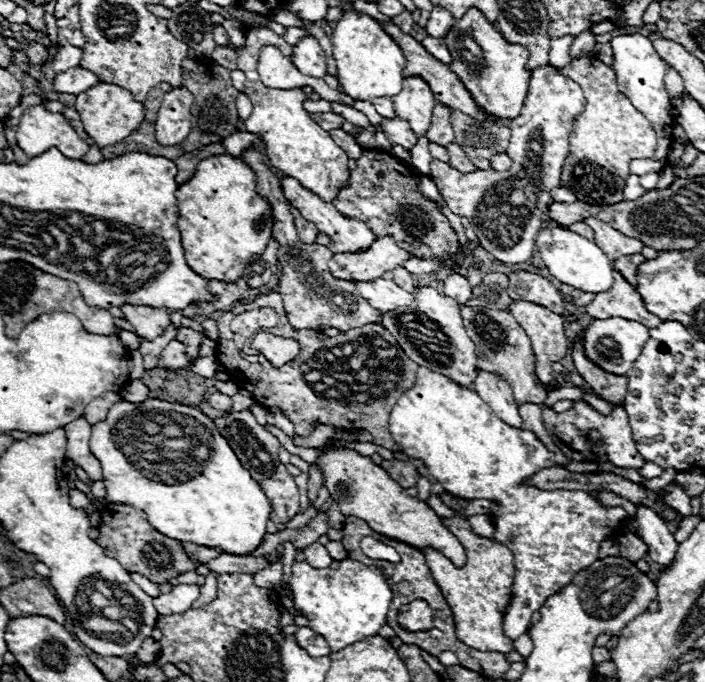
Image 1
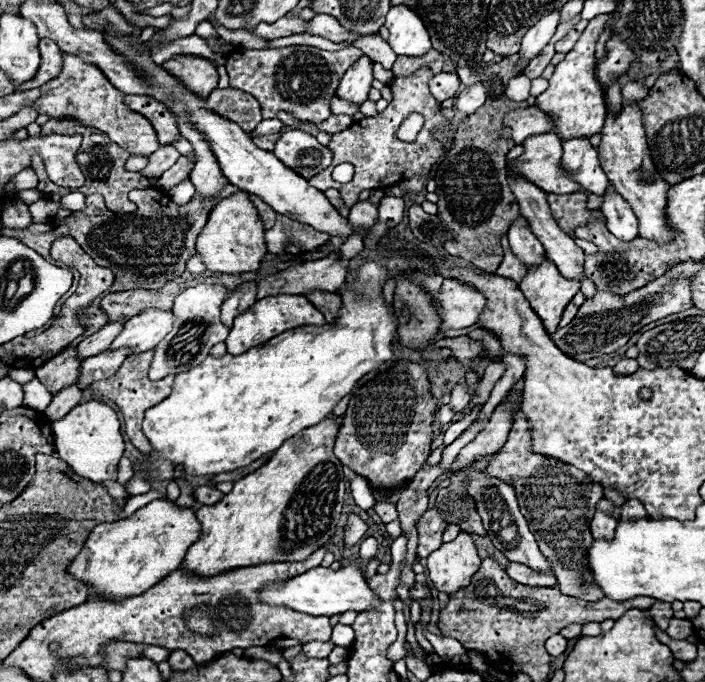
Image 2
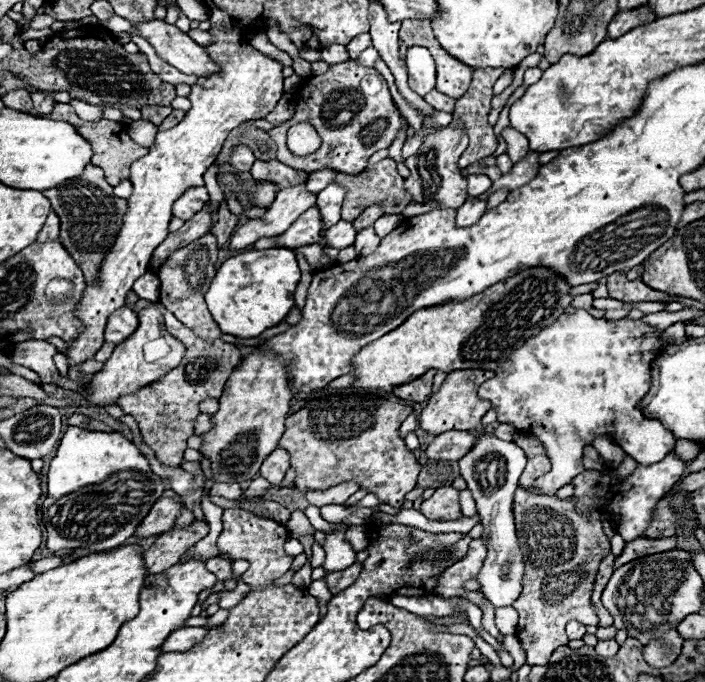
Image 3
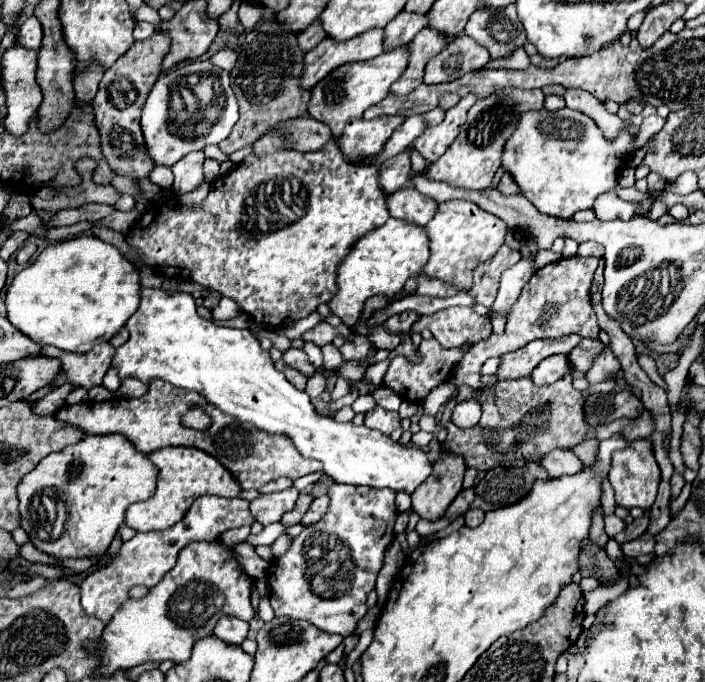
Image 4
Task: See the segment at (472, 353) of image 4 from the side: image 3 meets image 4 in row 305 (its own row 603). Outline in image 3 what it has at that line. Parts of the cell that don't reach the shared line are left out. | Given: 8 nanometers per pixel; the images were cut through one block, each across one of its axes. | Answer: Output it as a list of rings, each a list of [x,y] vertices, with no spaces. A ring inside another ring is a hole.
[[[518,488],[514,494],[514,524],[516,524],[516,534],[520,542],[520,550],[524,554],[524,576],[522,576],[522,594],[514,602],[514,608],[520,614],[518,622],[518,640],[526,650],[526,664],[546,664],[552,652],[560,646],[566,644],[566,634],[564,626],[570,620],[578,620],[584,626],[596,626],[598,618],[596,612],[592,610],[590,594],[594,588],[596,572],[604,556],[610,554],[610,542],[604,536],[600,514],[590,514],[582,516],[576,512],[574,500],[558,500],[556,496],[528,496],[524,488]]]

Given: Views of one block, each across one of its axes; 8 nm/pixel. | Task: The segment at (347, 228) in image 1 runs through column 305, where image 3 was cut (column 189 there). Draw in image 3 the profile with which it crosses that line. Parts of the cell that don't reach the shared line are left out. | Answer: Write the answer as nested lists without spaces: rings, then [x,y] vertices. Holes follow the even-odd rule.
[[[192,186],[188,188],[172,206],[172,214],[188,220],[192,218],[192,214],[196,214],[200,210],[200,206],[204,206],[208,202],[208,190],[204,186]]]

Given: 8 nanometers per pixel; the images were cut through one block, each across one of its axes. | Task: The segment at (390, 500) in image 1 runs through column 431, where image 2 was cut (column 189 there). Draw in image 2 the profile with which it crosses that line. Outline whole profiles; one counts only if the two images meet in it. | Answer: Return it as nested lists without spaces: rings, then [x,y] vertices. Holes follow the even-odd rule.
[[[152,500],[132,516],[98,524],[88,536],[82,554],[74,558],[68,572],[94,588],[94,594],[126,598],[152,588],[168,570],[182,564],[188,546],[200,538],[200,522],[194,510],[180,508],[170,500]]]

